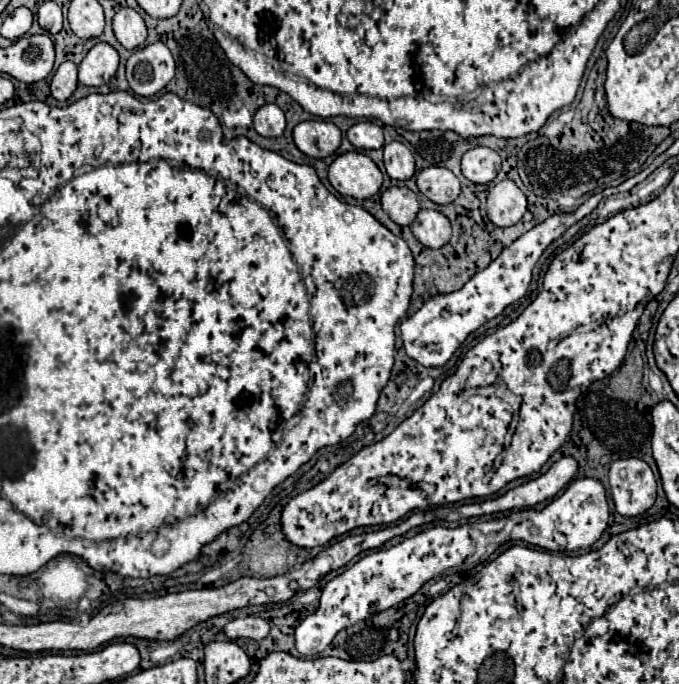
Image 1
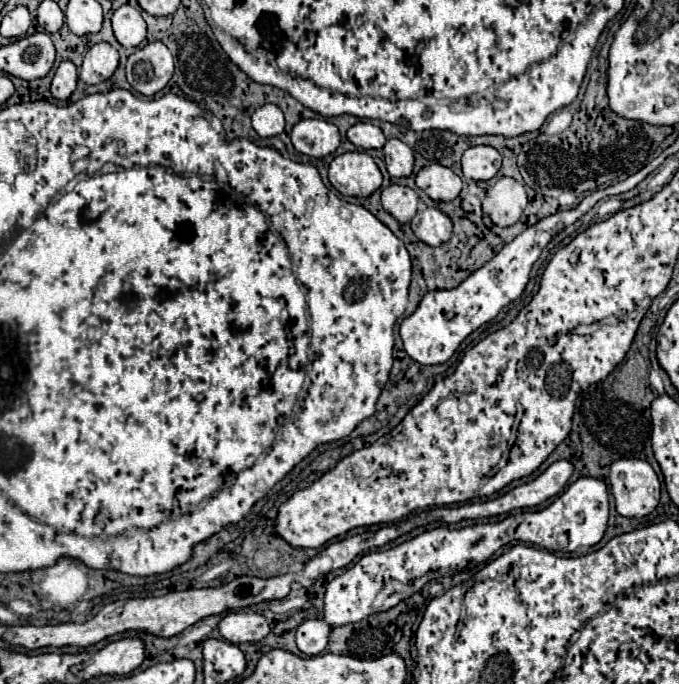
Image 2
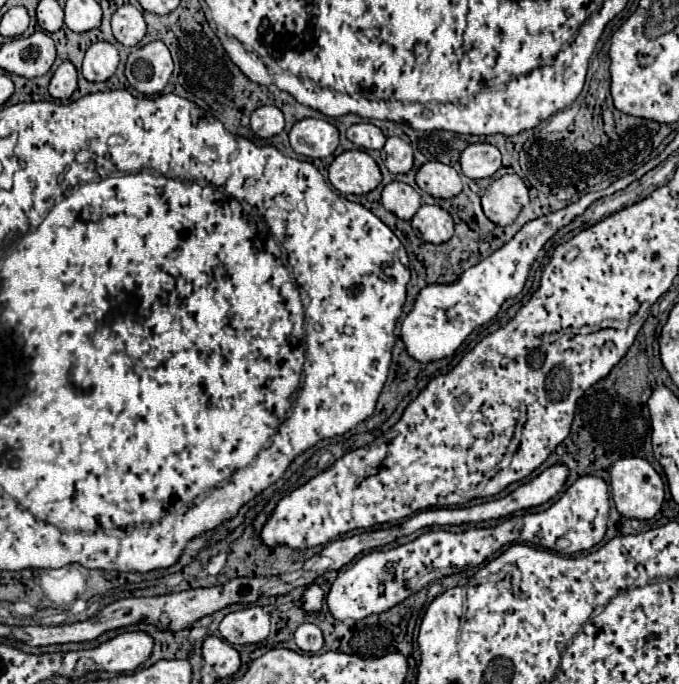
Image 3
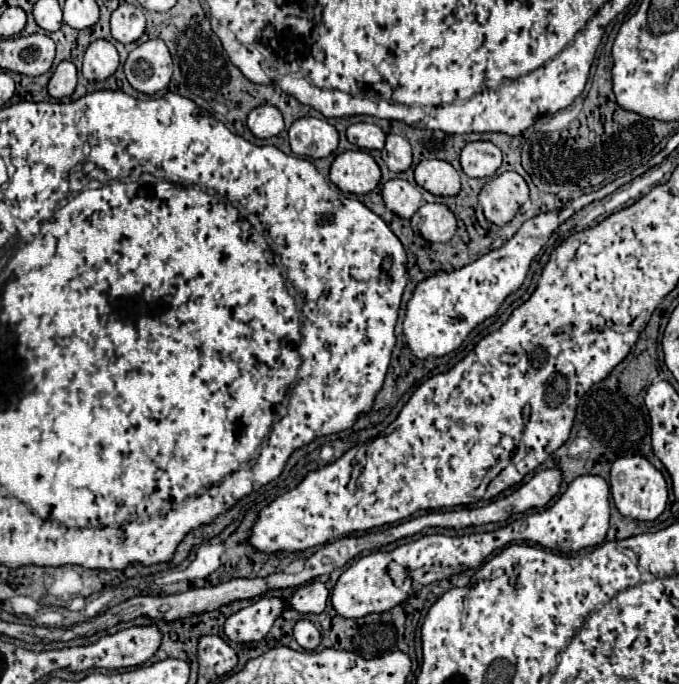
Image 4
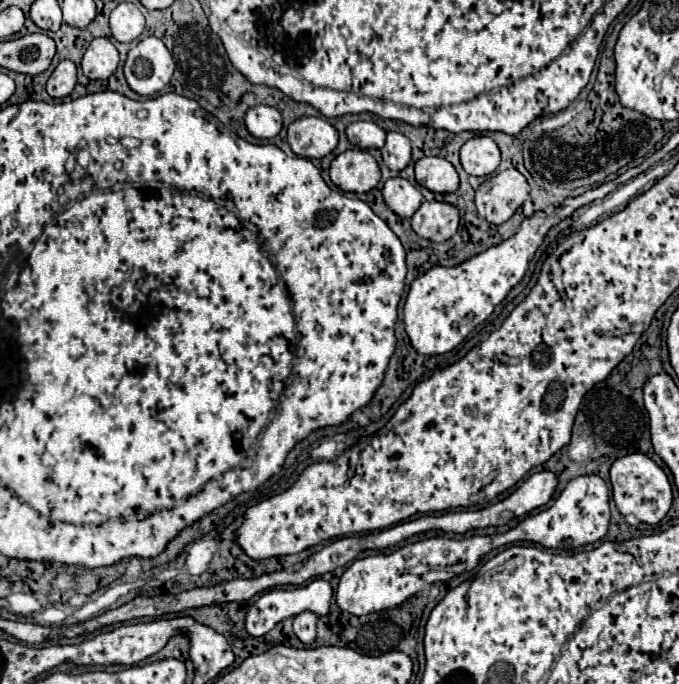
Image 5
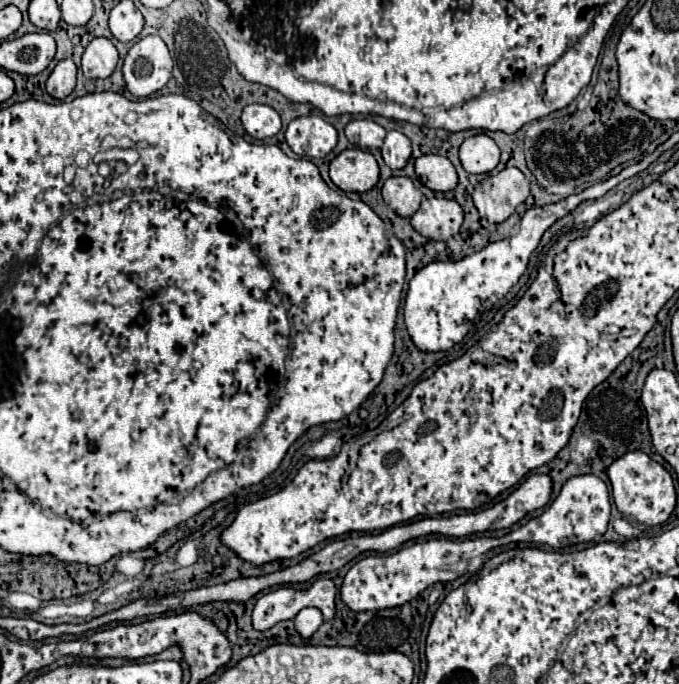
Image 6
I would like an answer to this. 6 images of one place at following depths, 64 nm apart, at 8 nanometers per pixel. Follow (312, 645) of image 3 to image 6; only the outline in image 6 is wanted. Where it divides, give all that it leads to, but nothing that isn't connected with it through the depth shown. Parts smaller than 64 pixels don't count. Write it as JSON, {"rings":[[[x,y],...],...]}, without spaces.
{"rings":[[[304,608],[294,618],[296,631],[305,639],[309,639],[320,624],[322,624],[322,612],[318,608]]]}

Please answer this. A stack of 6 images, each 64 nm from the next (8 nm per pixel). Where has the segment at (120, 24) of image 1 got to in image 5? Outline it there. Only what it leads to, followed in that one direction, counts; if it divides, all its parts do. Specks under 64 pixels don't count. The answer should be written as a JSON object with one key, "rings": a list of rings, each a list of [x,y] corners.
{"rings":[[[122,2],[110,14],[110,30],[118,42],[132,42],[144,30],[144,16],[132,2]]]}

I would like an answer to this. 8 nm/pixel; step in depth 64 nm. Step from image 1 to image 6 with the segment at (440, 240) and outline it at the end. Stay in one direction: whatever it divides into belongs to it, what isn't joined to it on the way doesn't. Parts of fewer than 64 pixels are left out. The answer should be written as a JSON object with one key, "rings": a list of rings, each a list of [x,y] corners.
{"rings":[[[424,198],[420,210],[412,216],[416,232],[430,240],[448,240],[458,234],[464,220],[460,204],[446,198]]]}

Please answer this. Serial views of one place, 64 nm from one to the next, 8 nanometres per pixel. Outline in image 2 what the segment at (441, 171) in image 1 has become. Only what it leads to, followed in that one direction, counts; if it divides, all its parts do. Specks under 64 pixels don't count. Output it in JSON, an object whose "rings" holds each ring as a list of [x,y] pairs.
{"rings":[[[430,164],[416,174],[416,186],[436,202],[452,202],[462,190],[462,180],[450,168]]]}

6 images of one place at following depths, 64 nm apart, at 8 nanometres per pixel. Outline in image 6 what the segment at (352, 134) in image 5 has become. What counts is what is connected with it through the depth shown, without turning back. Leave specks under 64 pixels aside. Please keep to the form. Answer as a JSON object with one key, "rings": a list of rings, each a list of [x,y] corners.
{"rings":[[[352,120],[344,132],[346,132],[346,138],[362,150],[380,148],[386,136],[386,130],[372,120]]]}

